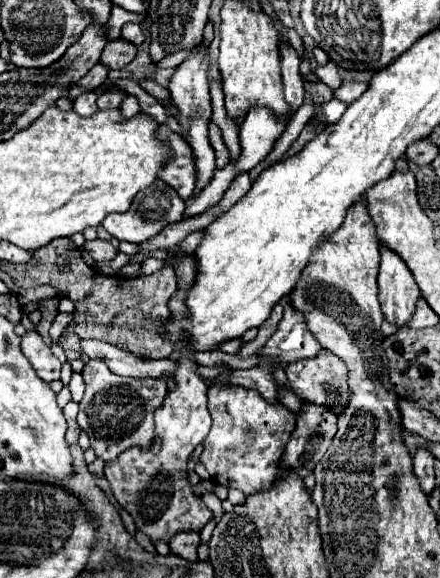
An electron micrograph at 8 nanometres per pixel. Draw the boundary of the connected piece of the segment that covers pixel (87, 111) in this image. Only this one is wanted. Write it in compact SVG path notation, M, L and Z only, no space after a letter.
M85 91L85 93L81 93L77 99L75 99L75 105L73 105L73 109L79 113L79 115L83 115L83 117L89 117L89 115L93 115L95 111L97 111L97 93L95 91Z

